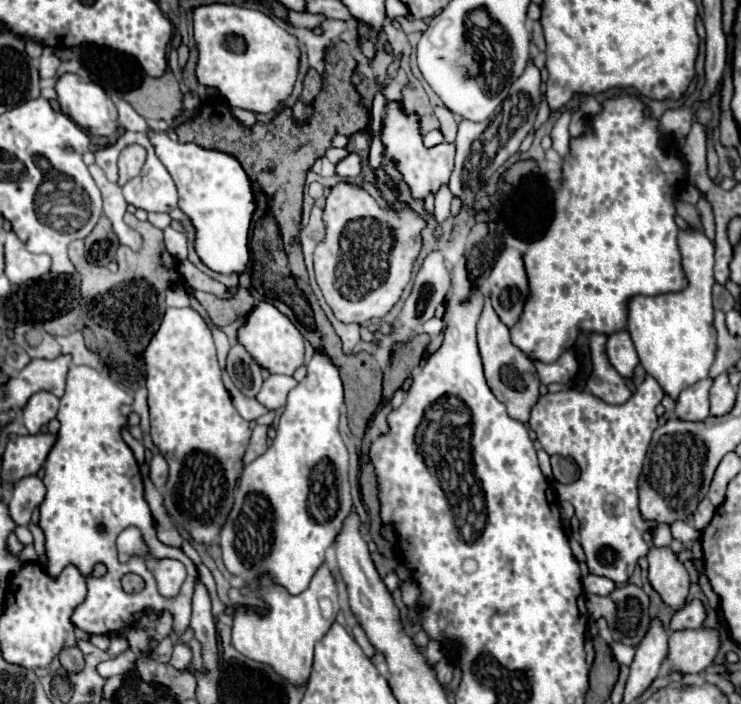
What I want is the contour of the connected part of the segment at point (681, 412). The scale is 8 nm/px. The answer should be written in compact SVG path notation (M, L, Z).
M702 379L684 389L676 401L676 417L684 421L702 421L710 415L710 387L712 379Z

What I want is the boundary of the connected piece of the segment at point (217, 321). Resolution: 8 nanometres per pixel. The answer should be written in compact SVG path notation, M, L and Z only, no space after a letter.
M240 285L230 289L230 293L232 293L230 299L220 299L212 293L196 291L190 287L188 287L188 293L192 293L198 303L202 303L206 313L212 317L214 325L218 325L218 327L224 327L240 317L246 317L252 311L252 307L256 305L256 299Z

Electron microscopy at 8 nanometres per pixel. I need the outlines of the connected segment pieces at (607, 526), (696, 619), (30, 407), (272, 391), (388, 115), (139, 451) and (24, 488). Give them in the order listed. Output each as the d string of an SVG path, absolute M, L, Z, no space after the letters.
M646 377L646 381L634 391L634 395L622 403L622 405L608 405L606 401L600 401L588 391L576 391L568 389L562 393L546 393L538 399L538 403L532 409L530 417L530 429L536 433L536 439L540 441L542 449L548 455L568 455L572 457L578 467L582 469L582 477L578 477L570 485L554 487L558 499L566 499L574 505L576 517L580 521L580 545L586 553L586 563L590 573L608 577L616 585L624 585L630 575L634 573L634 567L642 555L648 553L650 545L644 541L646 531L654 531L658 527L656 521L644 521L640 517L638 509L638 477L640 469L644 465L644 457L648 453L648 445L652 439L652 433L658 427L658 417L654 415L656 405L662 401L664 391L660 389L658 381L654 377Z
M694 599L690 603L684 605L684 609L676 611L676 615L672 617L670 629L672 631L680 631L680 629L698 629L702 627L706 619L706 607L700 599Z
M48 391L34 393L22 409L22 419L24 419L24 425L28 427L28 431L32 435L38 433L42 425L46 425L50 419L56 417L58 405L60 405L60 401L54 393L48 393Z
M270 375L268 379L264 379L264 385L262 385L260 393L256 395L256 401L262 403L266 409L284 407L286 405L286 395L292 387L296 387L294 377Z
M388 103L382 125L384 153L388 159L394 159L398 163L398 169L404 181L408 181L414 197L426 197L430 191L436 193L440 185L448 183L448 177L454 167L454 145L440 143L432 149L426 149L422 143L422 135L418 131L418 119L414 115L404 115L396 103Z
M122 429L122 439L124 439L126 445L132 449L136 461L138 461L138 463L144 463L144 445L142 445L140 441L136 441L136 439L126 431L126 429Z
M30 475L30 477L20 479L14 485L12 499L8 503L10 505L10 515L12 515L14 523L26 527L30 523L32 509L38 507L44 501L44 495L46 495L46 487L44 487L40 477Z

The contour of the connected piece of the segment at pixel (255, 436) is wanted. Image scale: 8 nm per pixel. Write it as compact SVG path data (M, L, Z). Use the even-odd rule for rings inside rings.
M256 425L252 431L252 439L248 445L248 451L244 455L244 463L252 463L256 457L260 457L266 451L266 433L268 433L270 425Z

